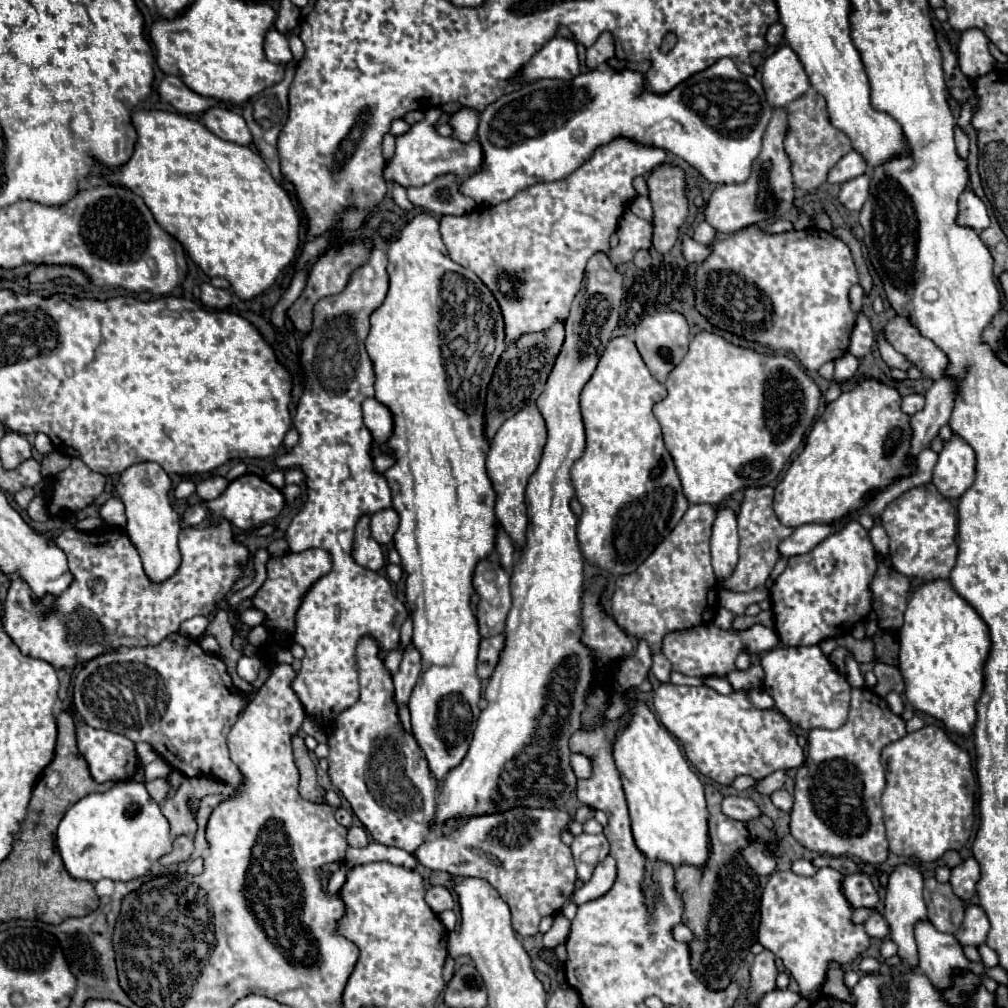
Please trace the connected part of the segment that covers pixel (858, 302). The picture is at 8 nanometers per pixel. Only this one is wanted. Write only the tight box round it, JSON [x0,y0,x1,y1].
[850,285,864,313]

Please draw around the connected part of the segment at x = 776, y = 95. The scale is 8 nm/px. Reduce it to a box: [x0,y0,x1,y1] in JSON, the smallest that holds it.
[762,45,810,109]

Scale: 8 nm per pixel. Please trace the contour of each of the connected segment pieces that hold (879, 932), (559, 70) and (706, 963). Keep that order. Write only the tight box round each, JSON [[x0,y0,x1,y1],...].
[[864,909,888,939],[522,37,580,81],[676,825,762,991]]

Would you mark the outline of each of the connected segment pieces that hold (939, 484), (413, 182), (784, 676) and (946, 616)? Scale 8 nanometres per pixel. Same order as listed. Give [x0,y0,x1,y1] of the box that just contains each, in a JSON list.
[[932,435,974,499],[384,109,484,187],[762,645,850,729],[898,581,990,737]]

